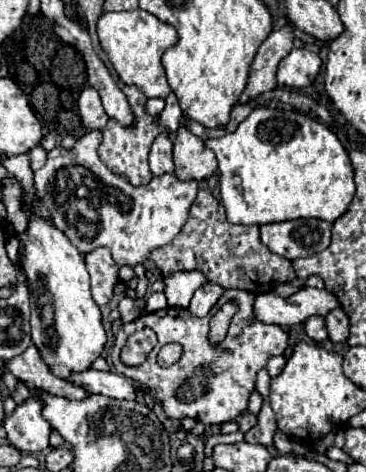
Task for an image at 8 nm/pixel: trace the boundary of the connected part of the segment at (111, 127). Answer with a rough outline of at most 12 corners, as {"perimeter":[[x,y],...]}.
{"perimeter":[[122,85],[134,127],[114,119],[104,129],[100,159],[132,185],[152,179],[148,151],[162,131],[146,115],[138,87]]}

